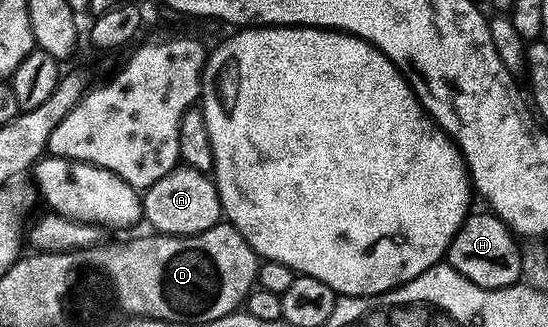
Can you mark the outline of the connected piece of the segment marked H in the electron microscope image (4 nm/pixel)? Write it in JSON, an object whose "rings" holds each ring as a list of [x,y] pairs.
{"rings":[[[471,213],[447,246],[445,259],[453,269],[457,269],[457,273],[461,273],[461,277],[473,281],[473,285],[481,289],[496,291],[502,287],[513,287],[520,282],[522,273],[521,247],[515,242],[516,236],[496,215]]]}

